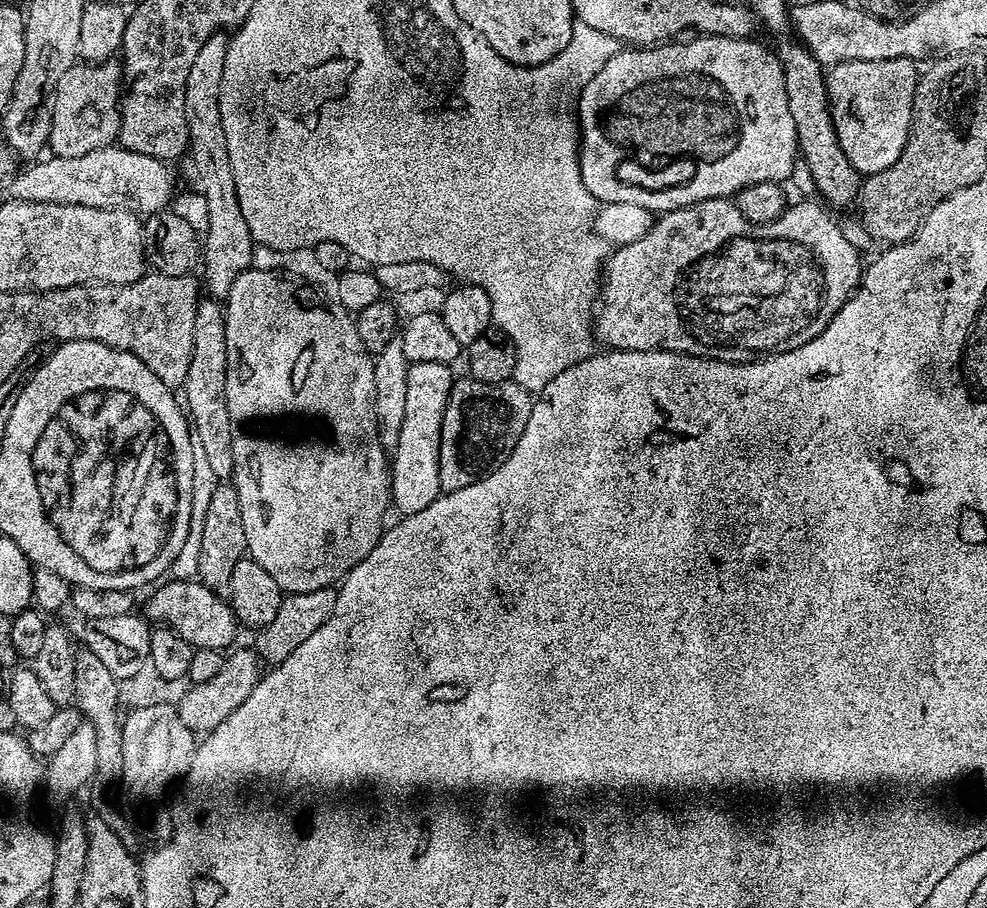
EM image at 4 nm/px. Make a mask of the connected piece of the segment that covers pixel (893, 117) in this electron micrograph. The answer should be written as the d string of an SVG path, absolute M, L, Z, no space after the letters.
M884 58L845 59L841 63L844 65L840 68L840 80L844 83L848 104L852 107L852 116L860 127L865 146L883 158L891 158L897 156L908 141L916 102L916 84L892 84L892 76L903 74L904 64L900 60L880 59Z

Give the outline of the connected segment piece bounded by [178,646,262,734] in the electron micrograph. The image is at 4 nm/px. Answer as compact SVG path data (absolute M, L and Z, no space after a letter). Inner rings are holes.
M244 646L232 654L229 653L225 657L222 670L212 680L193 685L185 691L187 693L181 698L178 709L180 723L194 734L210 734L214 729L220 728L255 692L262 676L260 668L262 662L251 647Z

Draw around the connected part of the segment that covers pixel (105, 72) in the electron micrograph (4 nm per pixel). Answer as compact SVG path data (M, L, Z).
M77 63L66 74L66 78L56 89L54 114L52 115L52 129L48 139L48 148L52 156L62 158L82 158L82 154L90 154L99 148L106 148L117 143L120 135L120 109L122 105L122 68L119 63L90 64Z

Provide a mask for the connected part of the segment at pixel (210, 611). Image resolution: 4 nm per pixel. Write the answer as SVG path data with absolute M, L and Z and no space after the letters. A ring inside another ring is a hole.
M183 578L171 580L158 590L147 593L139 601L138 616L149 632L168 638L174 635L177 639L187 640L197 646L212 646L228 632L230 609L214 594L206 582L190 582Z

